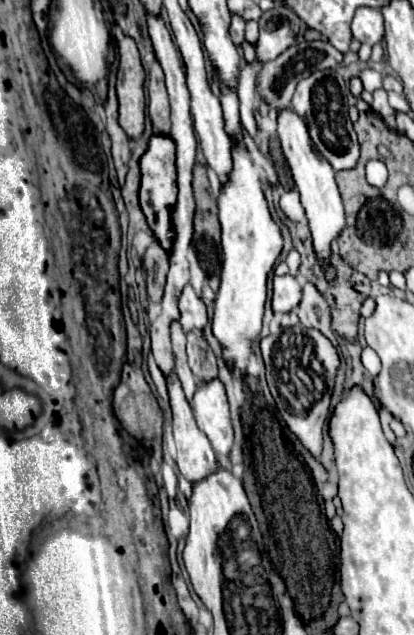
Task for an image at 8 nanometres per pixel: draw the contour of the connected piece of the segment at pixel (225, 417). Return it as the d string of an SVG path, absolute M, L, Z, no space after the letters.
M212 378L210 382L198 382L192 410L198 428L208 436L212 448L218 456L228 456L234 440L230 410L226 400L226 388L220 378Z

